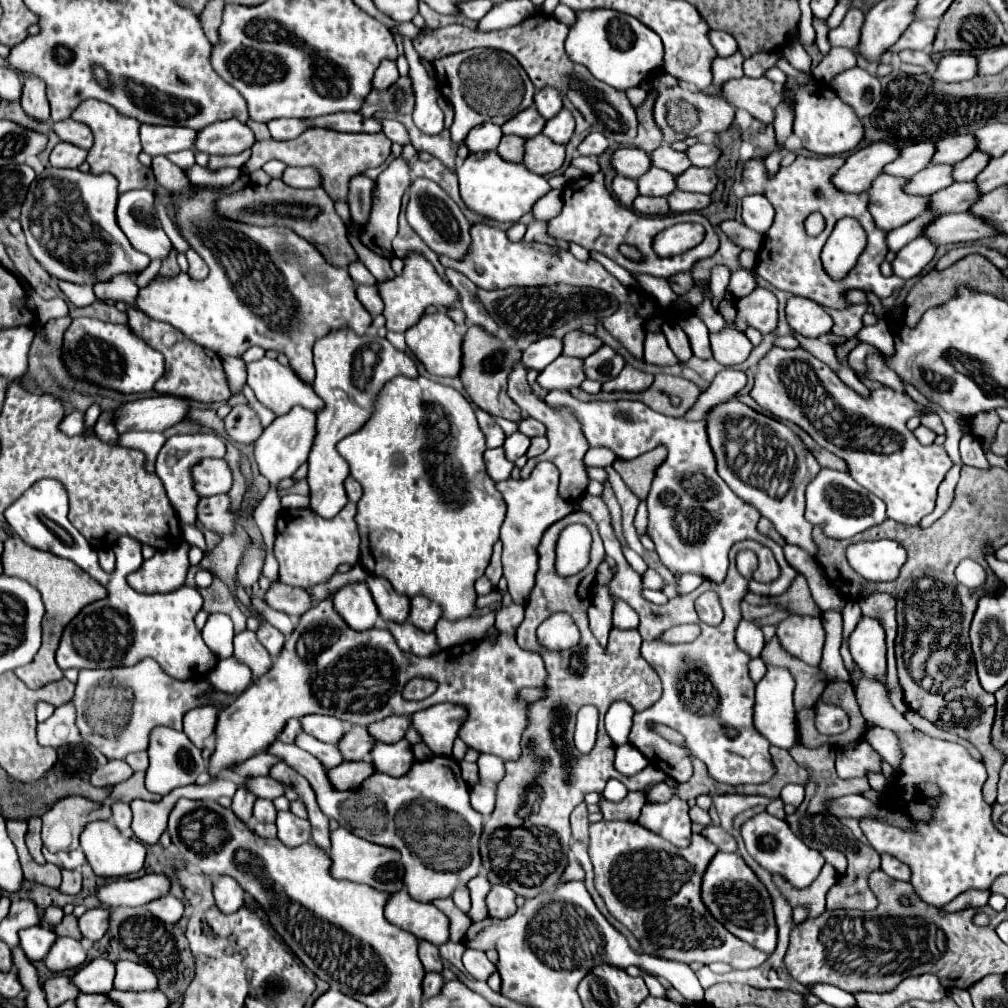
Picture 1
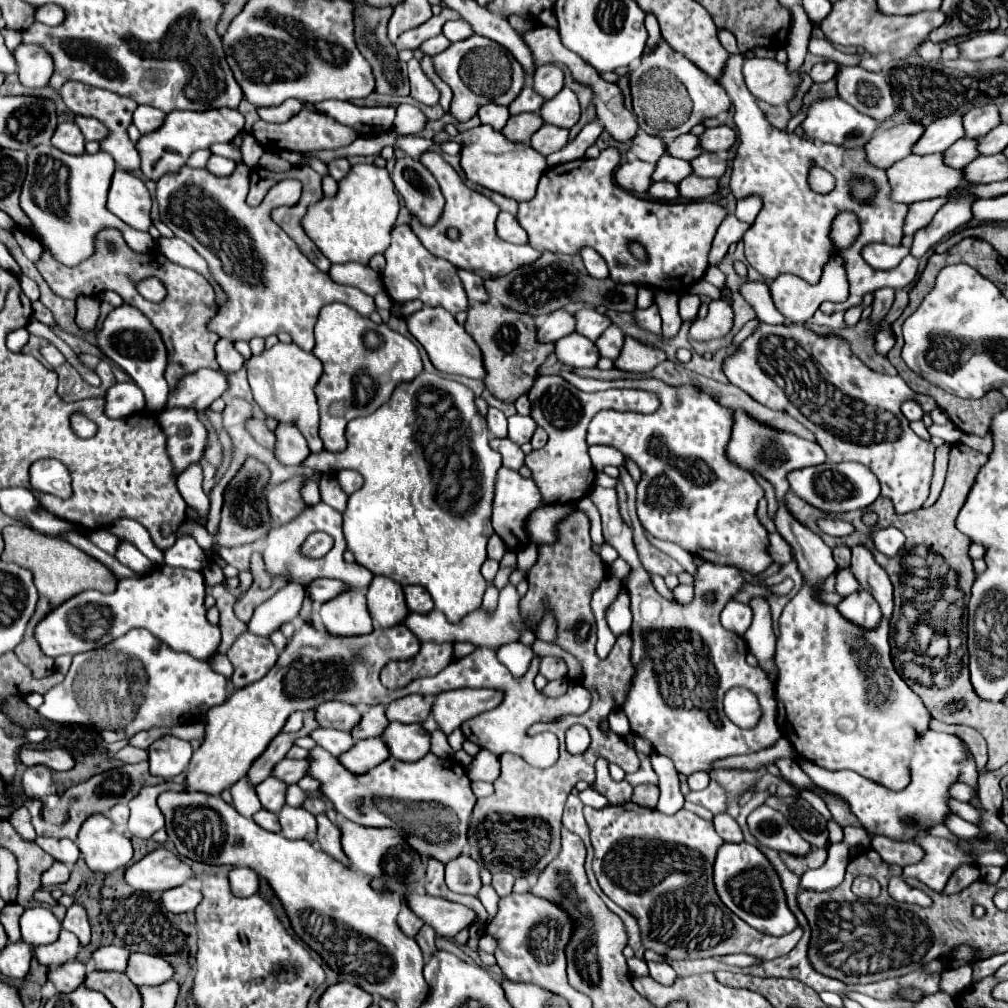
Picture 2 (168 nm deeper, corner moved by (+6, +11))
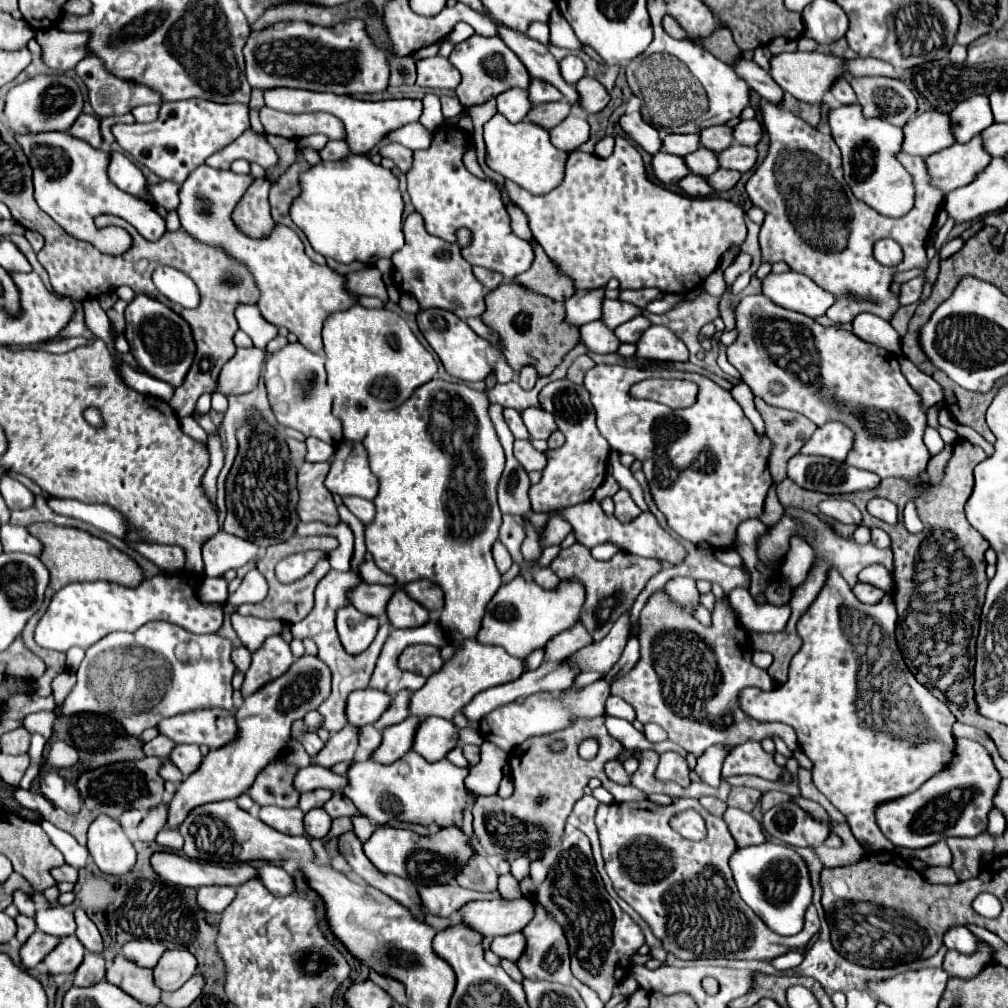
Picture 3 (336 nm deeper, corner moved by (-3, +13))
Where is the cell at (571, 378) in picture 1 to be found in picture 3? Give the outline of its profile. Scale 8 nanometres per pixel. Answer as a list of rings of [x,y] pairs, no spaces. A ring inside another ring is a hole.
[[[592,321],[580,327],[582,343],[594,353],[616,353],[620,347],[620,339],[608,329],[602,321]]]

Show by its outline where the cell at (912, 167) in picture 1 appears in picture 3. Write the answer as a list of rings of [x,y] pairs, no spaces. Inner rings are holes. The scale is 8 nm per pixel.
[[[972,95],[970,99],[960,101],[952,109],[950,117],[954,117],[954,123],[958,123],[958,127],[954,127],[958,143],[970,141],[974,135],[978,135],[980,131],[994,123],[988,95]]]

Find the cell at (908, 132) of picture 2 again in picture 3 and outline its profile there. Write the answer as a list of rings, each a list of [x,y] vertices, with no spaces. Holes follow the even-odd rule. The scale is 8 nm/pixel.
[[[928,111],[918,115],[916,119],[910,119],[910,123],[904,127],[902,151],[910,155],[928,157],[954,143],[956,139],[950,115],[940,111]]]

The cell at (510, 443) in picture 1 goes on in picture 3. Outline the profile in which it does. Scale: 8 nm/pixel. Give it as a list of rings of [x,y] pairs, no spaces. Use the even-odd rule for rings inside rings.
[[[530,407],[522,413],[522,419],[530,431],[530,439],[548,439],[558,427],[554,415],[544,411],[542,407]]]

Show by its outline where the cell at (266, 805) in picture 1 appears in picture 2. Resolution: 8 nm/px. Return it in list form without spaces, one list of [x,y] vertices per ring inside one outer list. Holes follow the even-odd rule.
[[[267,777],[261,785],[255,787],[255,793],[257,793],[263,809],[267,809],[271,813],[277,813],[277,809],[281,809],[283,803],[285,803],[285,797],[283,797],[285,789],[287,789],[287,785],[283,781]]]

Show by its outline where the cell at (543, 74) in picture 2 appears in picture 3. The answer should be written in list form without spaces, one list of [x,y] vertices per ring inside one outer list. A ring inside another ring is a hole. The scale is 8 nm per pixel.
[[[568,55],[560,61],[560,71],[568,83],[578,83],[586,75],[584,61],[580,57],[574,57],[574,55]]]

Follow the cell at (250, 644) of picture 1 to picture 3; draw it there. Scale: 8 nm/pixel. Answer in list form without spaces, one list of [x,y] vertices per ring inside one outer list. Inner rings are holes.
[[[278,635],[268,637],[264,645],[256,653],[252,653],[252,665],[246,671],[244,683],[240,689],[242,697],[256,693],[266,683],[284,675],[292,663],[294,663],[294,655],[288,643]]]

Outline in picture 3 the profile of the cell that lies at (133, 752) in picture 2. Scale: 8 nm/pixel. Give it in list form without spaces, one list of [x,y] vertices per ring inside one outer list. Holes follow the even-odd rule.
[[[158,735],[156,739],[152,739],[152,741],[148,741],[148,743],[144,745],[144,753],[164,759],[164,757],[170,755],[170,751],[172,751],[174,747],[176,747],[176,743],[170,741],[166,735]]]

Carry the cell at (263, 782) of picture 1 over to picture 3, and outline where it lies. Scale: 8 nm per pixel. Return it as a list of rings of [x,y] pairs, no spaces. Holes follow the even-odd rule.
[[[346,725],[342,731],[330,735],[326,747],[312,759],[312,763],[322,763],[322,767],[332,767],[340,761],[352,761],[354,751],[358,747],[358,733],[360,727]]]

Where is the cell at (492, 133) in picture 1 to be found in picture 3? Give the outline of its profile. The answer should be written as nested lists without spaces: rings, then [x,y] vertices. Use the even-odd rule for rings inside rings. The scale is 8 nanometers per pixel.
[[[512,87],[502,95],[498,95],[498,113],[502,113],[512,123],[524,121],[530,109],[532,109],[532,103],[528,99],[528,89]]]

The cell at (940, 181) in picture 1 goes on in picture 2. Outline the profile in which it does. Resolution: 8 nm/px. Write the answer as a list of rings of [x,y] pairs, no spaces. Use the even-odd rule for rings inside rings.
[[[959,139],[955,141],[945,153],[943,153],[943,163],[947,167],[953,167],[953,169],[961,169],[965,167],[969,161],[973,161],[975,157],[979,157],[977,153],[977,141],[965,141],[965,139]]]

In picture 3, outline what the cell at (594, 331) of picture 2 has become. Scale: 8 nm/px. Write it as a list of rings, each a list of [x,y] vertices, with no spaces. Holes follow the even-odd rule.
[[[606,299],[604,303],[604,315],[602,315],[602,321],[610,327],[610,329],[616,329],[618,325],[634,319],[642,315],[642,309],[640,307],[634,307],[632,303],[624,303],[624,301],[612,301],[612,299]]]

